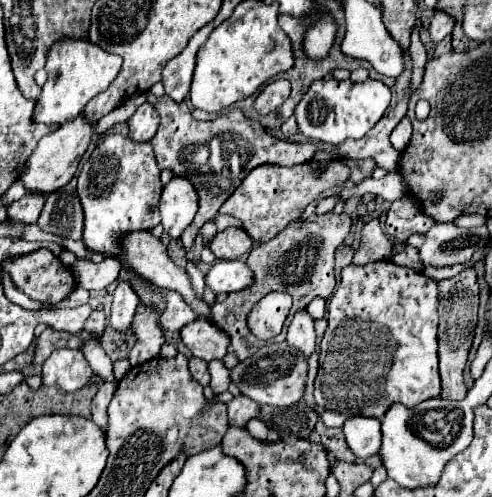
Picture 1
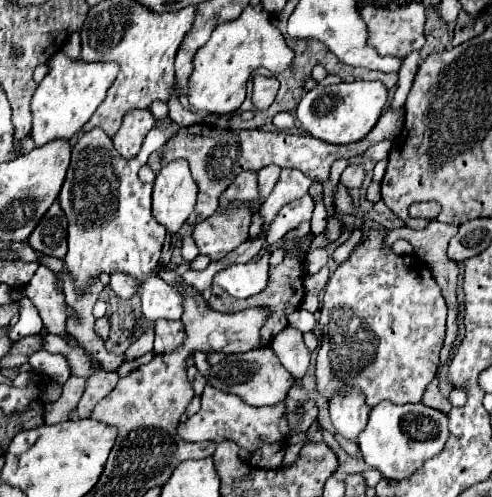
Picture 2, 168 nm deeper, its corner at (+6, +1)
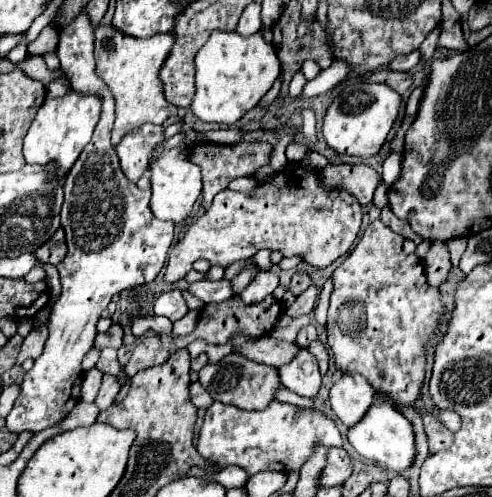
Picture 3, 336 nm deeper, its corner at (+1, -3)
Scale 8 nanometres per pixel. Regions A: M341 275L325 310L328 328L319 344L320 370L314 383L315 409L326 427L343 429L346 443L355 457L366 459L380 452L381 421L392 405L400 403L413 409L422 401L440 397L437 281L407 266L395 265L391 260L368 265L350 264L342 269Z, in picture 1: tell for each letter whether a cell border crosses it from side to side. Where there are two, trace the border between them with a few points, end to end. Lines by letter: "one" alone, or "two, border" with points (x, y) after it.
A: two, border (380, 421), (374, 417), (356, 415), (350, 417), (342, 427)

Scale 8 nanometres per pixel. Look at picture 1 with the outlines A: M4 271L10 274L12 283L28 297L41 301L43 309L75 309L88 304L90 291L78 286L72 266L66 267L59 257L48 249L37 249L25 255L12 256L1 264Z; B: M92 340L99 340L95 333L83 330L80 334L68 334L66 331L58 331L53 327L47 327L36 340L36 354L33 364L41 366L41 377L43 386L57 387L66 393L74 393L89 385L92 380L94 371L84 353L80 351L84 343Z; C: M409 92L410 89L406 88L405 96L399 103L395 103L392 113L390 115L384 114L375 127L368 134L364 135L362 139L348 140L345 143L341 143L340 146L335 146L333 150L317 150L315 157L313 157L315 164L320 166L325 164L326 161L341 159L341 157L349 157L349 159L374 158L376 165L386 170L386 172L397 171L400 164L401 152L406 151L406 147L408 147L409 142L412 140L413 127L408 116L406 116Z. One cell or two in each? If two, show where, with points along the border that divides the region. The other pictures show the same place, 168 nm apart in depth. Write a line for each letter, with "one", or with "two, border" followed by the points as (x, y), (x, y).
A: two, border (77, 285), (55, 304), (44, 304)
B: two, border (79, 349), (57, 348), (41, 365)
C: two, border (405, 116), (389, 134), (389, 141), (400, 152)

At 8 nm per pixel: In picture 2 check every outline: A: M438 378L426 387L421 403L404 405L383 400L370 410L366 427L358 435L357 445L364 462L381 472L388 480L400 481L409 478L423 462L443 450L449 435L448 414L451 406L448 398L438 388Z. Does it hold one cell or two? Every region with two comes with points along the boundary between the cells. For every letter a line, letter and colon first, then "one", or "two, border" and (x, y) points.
A: two, border (420, 403), (442, 411), (446, 415)

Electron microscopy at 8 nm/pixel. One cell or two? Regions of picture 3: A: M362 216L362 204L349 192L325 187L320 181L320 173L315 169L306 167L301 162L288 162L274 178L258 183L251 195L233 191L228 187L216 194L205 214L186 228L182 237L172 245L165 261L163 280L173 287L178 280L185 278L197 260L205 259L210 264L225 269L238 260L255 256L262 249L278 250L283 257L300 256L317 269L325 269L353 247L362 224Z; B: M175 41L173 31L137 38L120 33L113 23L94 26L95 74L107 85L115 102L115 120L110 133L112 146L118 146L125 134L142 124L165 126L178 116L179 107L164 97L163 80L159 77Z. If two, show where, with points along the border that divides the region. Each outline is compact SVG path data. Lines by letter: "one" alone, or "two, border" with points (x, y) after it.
A: one
B: one

